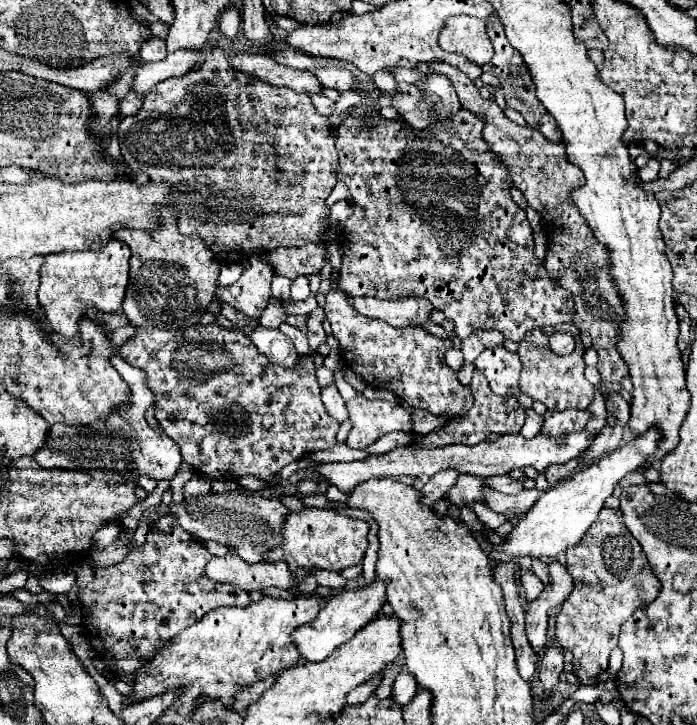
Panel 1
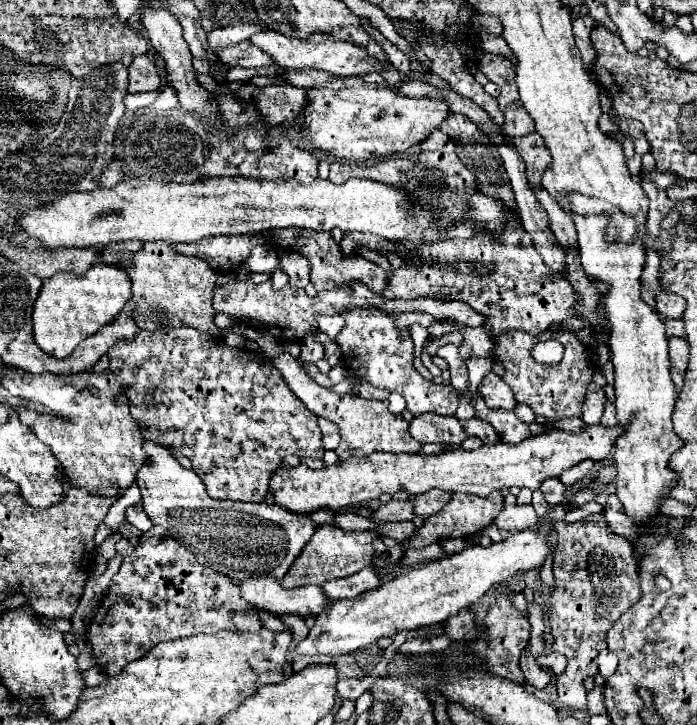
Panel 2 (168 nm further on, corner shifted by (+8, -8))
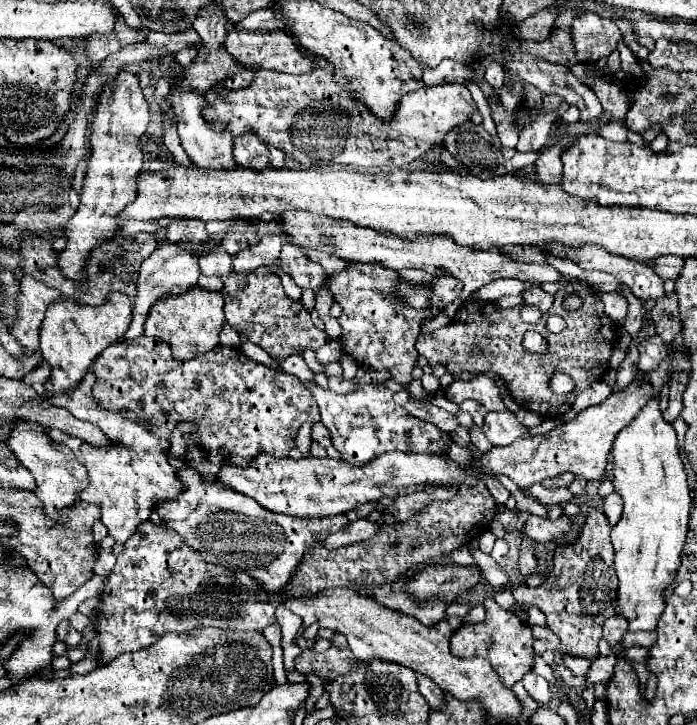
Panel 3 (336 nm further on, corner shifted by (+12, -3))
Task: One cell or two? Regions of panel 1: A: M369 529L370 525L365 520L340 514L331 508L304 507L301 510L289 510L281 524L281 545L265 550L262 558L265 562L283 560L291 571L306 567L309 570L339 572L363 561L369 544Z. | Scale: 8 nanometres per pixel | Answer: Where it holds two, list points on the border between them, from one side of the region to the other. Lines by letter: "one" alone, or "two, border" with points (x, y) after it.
A: one

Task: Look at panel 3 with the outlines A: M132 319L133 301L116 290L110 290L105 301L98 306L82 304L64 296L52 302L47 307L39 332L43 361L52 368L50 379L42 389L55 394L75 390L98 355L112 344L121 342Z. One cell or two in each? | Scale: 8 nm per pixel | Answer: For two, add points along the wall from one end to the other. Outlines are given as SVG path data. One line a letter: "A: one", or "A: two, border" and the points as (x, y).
A: one

